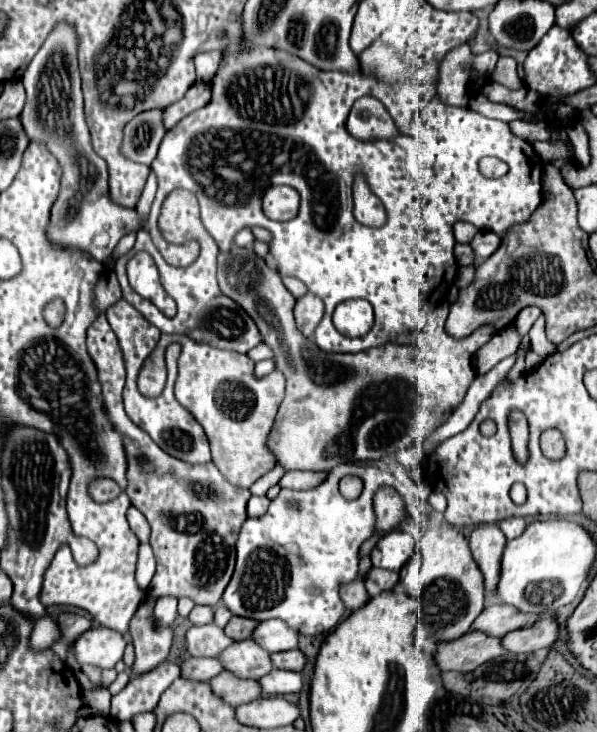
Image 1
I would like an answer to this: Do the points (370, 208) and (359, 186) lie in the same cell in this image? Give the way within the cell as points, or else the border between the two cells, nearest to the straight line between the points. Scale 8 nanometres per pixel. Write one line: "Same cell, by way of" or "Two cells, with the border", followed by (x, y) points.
Same cell, by way of (361, 199)

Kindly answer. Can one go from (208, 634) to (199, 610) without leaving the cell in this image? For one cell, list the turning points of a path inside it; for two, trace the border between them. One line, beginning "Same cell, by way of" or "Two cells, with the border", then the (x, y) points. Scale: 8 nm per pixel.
Two cells, with the border (188, 625), (200, 626), (207, 625), (213, 622)

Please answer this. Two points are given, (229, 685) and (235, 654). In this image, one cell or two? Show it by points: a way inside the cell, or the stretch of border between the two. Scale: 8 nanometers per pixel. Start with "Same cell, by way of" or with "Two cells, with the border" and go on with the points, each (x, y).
Two cells, with the border (225, 670), (229, 671), (230, 673), (233, 673), (236, 677), (239, 677), (240, 679), (257, 680)

